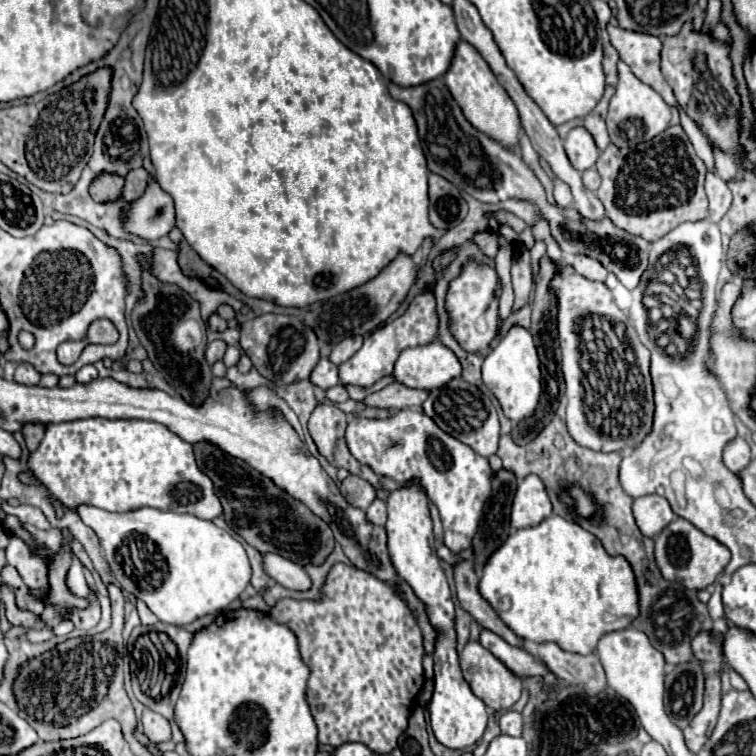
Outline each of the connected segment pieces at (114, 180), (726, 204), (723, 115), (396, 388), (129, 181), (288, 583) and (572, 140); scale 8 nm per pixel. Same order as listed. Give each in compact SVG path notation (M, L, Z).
M100 174L90 186L90 196L94 202L110 204L122 200L122 188L124 188L124 178L114 174Z
M714 172L706 174L706 194L710 200L710 212L720 218L722 212L726 212L730 207L732 193L728 190L726 182Z
M686 22L686 26L676 36L662 40L662 74L672 86L674 96L684 112L700 126L710 144L722 148L728 154L738 152L740 96L736 92L736 82L732 76L728 44L718 44L708 34L694 32L692 22Z
M392 382L380 392L374 392L366 396L368 406L376 408L388 408L388 410L402 410L402 408L412 408L412 406L422 406L422 402L428 398L426 390L416 390L408 388L400 382Z
M144 168L138 170L130 170L126 176L126 192L124 192L124 202L134 202L134 198L142 196L142 190L148 184L148 172Z
M264 554L264 568L284 588L290 588L290 590L310 590L312 588L312 580L304 572L304 568L300 568L298 564L278 554Z
M582 126L570 130L568 138L564 140L564 148L566 148L566 154L568 154L570 162L572 162L572 166L576 170L580 170L580 172L592 168L598 154L600 154L596 144L594 144L592 134Z

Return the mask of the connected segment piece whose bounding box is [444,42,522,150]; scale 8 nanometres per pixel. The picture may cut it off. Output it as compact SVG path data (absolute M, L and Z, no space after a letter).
M460 42L456 46L456 54L450 64L450 70L444 76L444 82L450 90L450 94L454 96L454 100L458 102L458 106L462 108L462 112L466 114L466 120L476 130L482 130L486 136L494 138L498 144L502 144L510 150L520 148L518 132L522 126L520 126L518 110L516 110L514 102L510 100L510 96L506 94L506 90L494 78L490 66L484 62L484 58L478 54L478 50L474 50L474 46L470 46L466 42Z

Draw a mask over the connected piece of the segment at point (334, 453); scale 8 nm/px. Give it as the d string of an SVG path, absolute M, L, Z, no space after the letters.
M316 404L310 420L308 420L308 432L314 438L320 454L336 468L346 468L350 474L356 474L364 480L368 480L374 490L376 496L386 500L388 490L382 488L380 478L364 464L360 464L350 450L346 448L344 442L344 432L346 432L346 424L348 424L348 416L334 404Z

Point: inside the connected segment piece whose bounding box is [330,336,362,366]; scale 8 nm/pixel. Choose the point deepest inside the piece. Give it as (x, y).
(343, 350)

